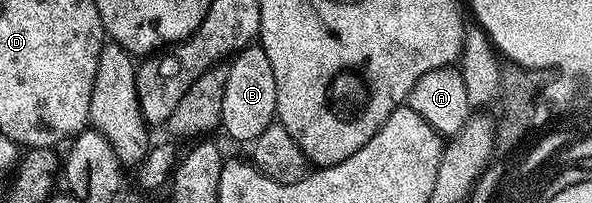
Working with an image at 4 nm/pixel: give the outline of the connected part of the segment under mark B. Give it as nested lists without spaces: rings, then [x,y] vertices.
[[[261,45],[246,46],[228,62],[221,129],[226,130],[228,137],[249,144],[256,140],[256,136],[260,136],[260,132],[264,132],[264,128],[275,125],[277,113],[276,76],[272,76],[272,64],[268,64],[268,56]]]

